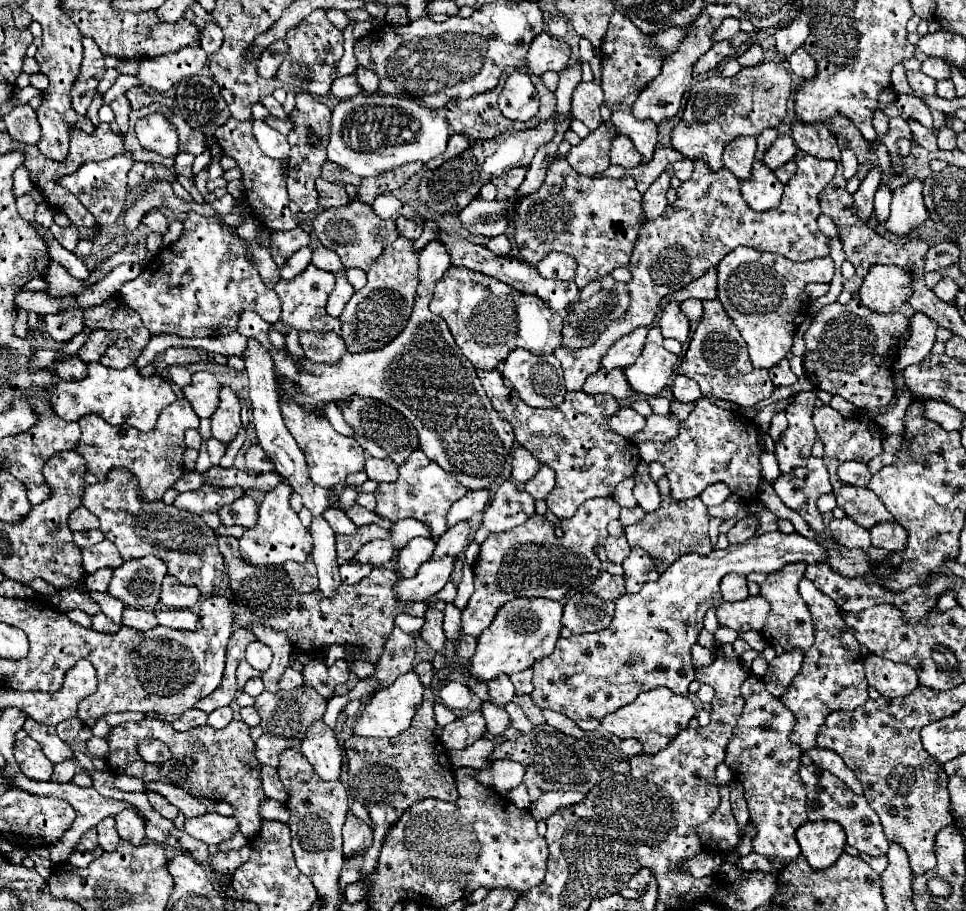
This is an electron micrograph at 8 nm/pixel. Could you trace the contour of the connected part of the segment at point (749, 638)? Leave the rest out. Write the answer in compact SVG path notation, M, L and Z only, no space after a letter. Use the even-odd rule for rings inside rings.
M749 596L747 600L741 602L723 602L717 608L717 618L721 626L737 630L739 638L745 640L753 650L763 652L765 640L759 634L759 630L763 628L769 610L771 606L763 596Z

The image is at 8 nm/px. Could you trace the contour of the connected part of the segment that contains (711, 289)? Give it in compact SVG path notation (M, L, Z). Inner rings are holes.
M709 268L701 280L693 280L693 284L681 288L679 292L669 294L665 300L673 300L673 302L683 302L687 298L699 298L699 300L711 300L717 298L717 270Z

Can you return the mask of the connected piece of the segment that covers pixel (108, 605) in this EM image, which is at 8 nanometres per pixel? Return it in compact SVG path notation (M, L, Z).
M85 588L85 592L101 606L101 612L103 612L105 616L109 616L115 624L121 624L121 612L123 612L125 604L123 604L119 598L113 598L113 596L107 594L107 592L89 592L87 588Z

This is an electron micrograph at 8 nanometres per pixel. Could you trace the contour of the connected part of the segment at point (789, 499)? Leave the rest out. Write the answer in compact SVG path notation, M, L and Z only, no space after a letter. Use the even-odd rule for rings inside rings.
M809 457L806 467L797 468L797 478L793 474L783 474L773 482L773 488L787 508L799 512L811 530L823 534L825 524L815 500L831 492L831 482L822 458Z

